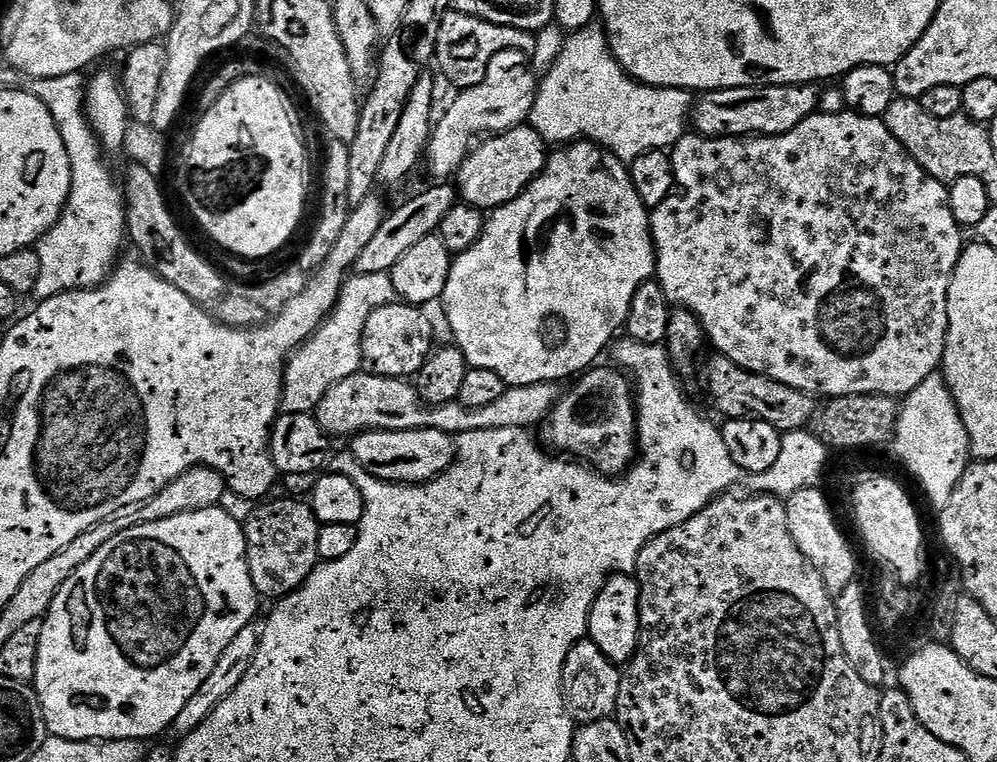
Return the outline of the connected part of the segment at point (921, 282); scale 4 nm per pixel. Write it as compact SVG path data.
M851 110L838 112L821 111L819 114L806 118L794 130L790 130L781 136L750 136L741 138L738 136L717 136L709 138L699 134L685 134L671 149L672 165L674 166L674 178L676 189L662 202L662 206L651 209L652 221L652 245L656 248L656 275L662 290L666 290L666 298L673 306L685 308L693 312L700 319L702 332L712 339L715 351L721 356L729 356L738 366L742 366L751 372L757 372L759 376L769 376L774 382L782 382L794 390L802 390L807 396L817 398L835 398L838 396L891 396L893 398L907 398L927 376L933 375L941 367L944 358L944 343L948 333L948 295L950 294L950 282L954 278L954 270L958 266L958 258L963 254L966 247L965 233L958 221L954 218L954 210L950 210L949 185L943 180L934 178L910 158L910 154L890 134L883 119L875 116L859 116Z

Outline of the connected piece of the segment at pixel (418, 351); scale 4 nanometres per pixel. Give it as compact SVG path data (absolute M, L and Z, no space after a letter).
M393 302L374 310L366 320L366 330L362 330L361 369L395 380L415 377L434 351L432 320L424 312L427 311L423 307L403 302Z

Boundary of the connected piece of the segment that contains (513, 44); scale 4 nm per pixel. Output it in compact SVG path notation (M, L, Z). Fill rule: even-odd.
M445 12L438 30L438 46L435 63L440 63L440 72L453 84L456 90L475 88L486 76L490 60L502 51L518 51L531 57L535 48L535 35L531 32L514 30L510 26L498 26L465 12Z

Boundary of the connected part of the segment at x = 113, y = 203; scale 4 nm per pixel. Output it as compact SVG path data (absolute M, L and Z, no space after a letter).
M79 72L62 78L28 78L23 91L34 94L50 110L54 122L60 125L62 142L72 167L70 198L60 220L40 239L38 251L42 274L34 293L37 301L49 300L63 292L80 292L84 288L99 288L112 275L121 259L120 247L126 244L126 209L118 180L104 165L105 153L100 139L92 131L86 111L86 80Z

